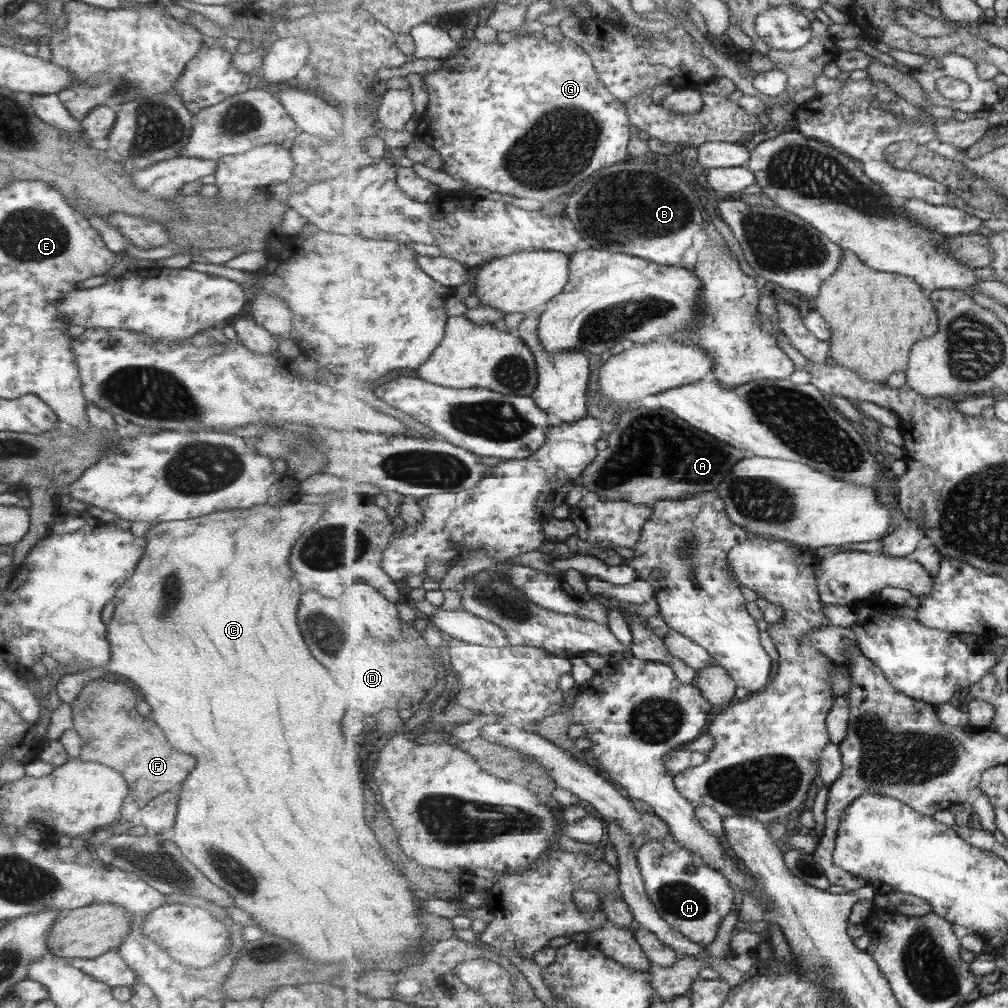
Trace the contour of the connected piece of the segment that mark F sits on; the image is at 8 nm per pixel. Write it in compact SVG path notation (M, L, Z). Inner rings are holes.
M100 677L84 684L69 706L72 730L80 738L78 759L101 763L119 772L128 786L128 794L140 809L155 796L176 790L196 762L192 756L177 752L167 744L152 719L135 711L136 701L135 690Z

